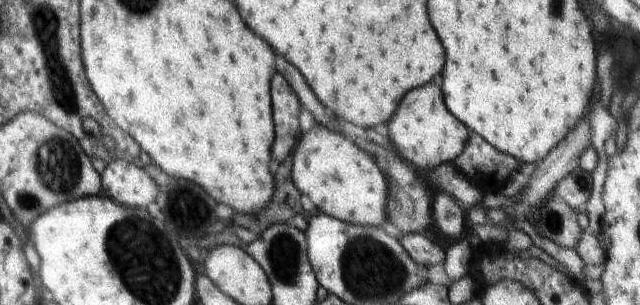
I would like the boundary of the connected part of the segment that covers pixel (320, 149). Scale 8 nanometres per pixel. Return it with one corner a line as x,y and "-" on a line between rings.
315,124
294,146
292,179
313,202
316,212
353,225
379,226
387,220
389,182
375,158
339,132

